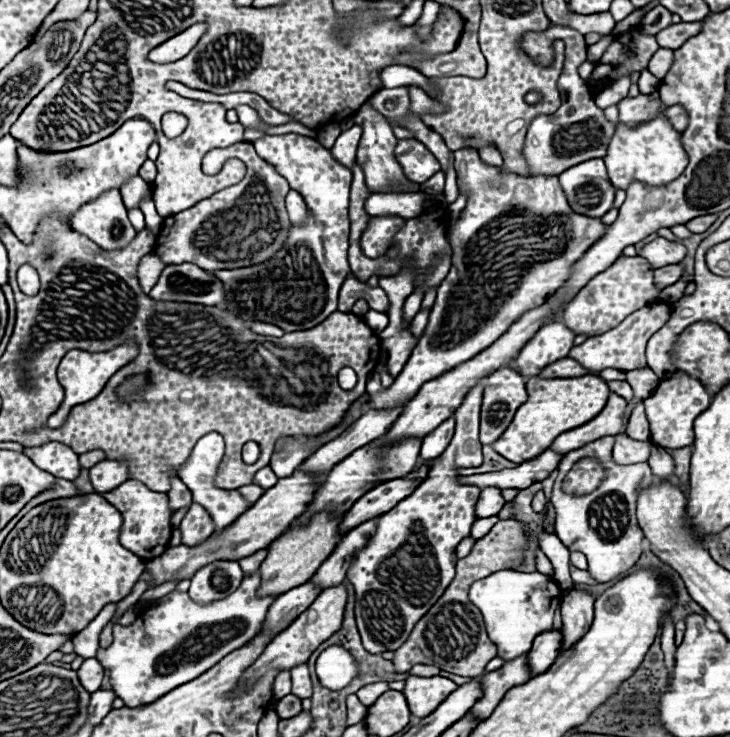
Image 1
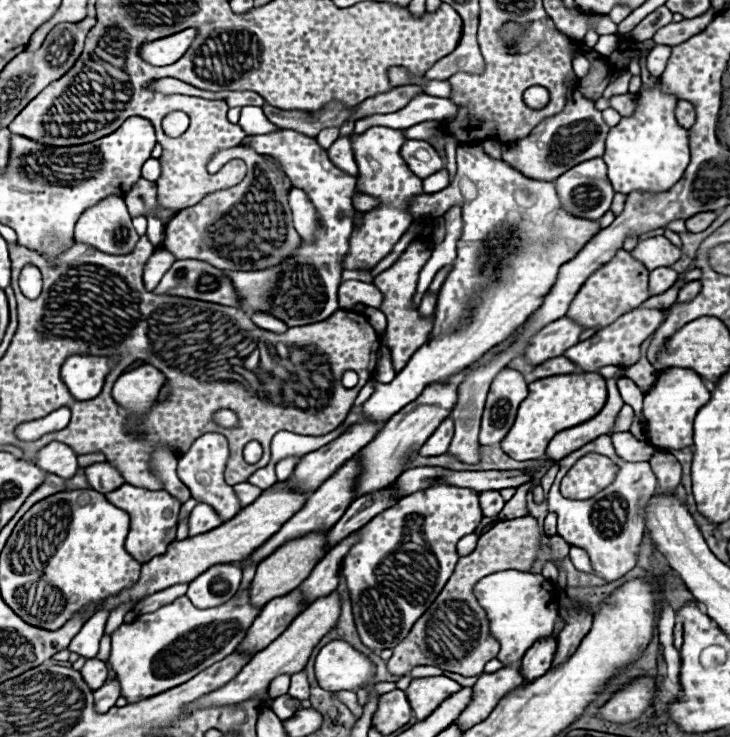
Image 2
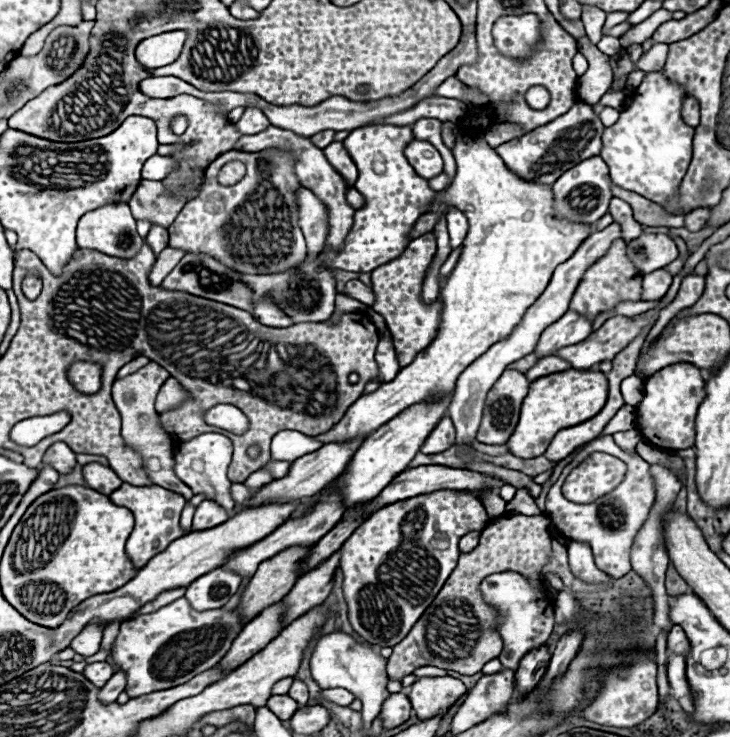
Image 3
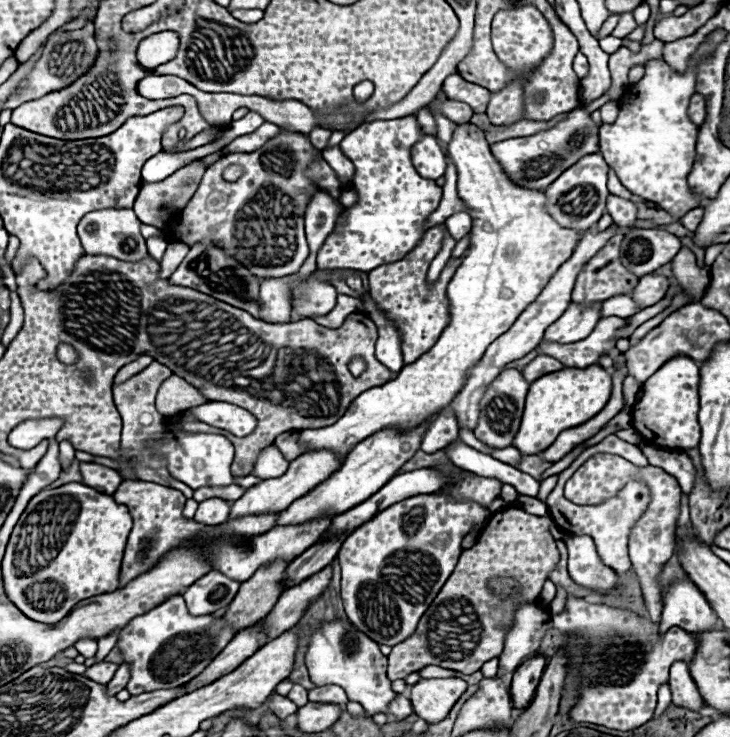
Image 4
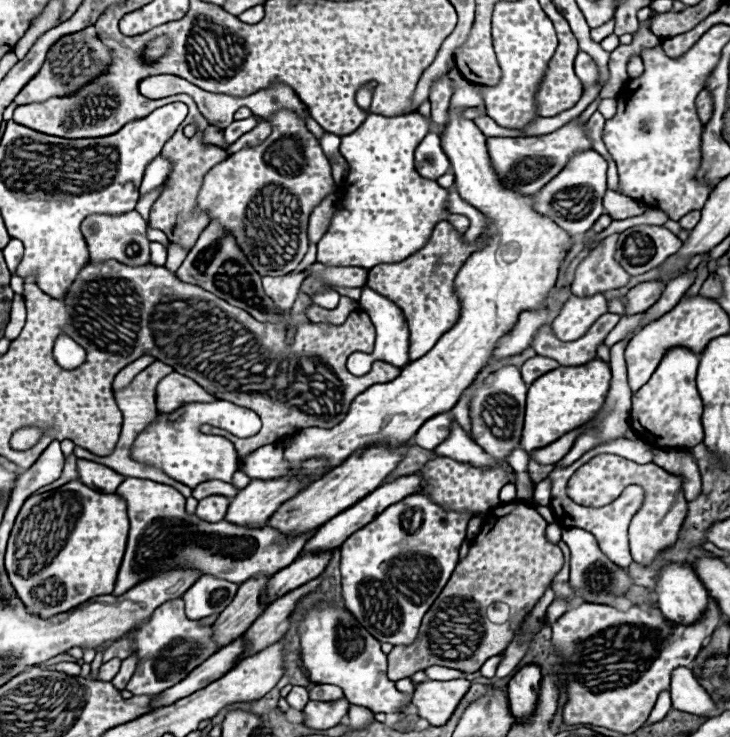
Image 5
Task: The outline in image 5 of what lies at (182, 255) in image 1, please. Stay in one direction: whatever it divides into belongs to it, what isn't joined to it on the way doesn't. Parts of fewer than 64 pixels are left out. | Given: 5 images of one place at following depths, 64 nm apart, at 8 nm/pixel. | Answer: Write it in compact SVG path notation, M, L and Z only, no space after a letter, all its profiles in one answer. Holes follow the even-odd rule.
M282 108L274 112L270 118L258 116L258 122L270 122L270 136L262 144L254 148L242 148L230 154L228 160L216 164L204 176L204 184L198 196L198 208L208 210L212 220L220 220L224 230L236 236L238 246L244 250L244 254L248 256L248 260L260 276L284 276L302 262L308 250L306 228L312 210L338 188L334 184L328 158L322 154L316 136L306 128L304 120L298 114Z

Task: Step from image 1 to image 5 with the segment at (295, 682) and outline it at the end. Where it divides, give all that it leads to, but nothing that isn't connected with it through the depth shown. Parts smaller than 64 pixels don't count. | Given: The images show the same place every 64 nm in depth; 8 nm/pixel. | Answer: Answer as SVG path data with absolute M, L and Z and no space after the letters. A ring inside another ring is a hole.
M294 686L292 692L286 696L286 702L290 704L290 708L296 708L296 710L302 710L308 702L308 690L304 686Z

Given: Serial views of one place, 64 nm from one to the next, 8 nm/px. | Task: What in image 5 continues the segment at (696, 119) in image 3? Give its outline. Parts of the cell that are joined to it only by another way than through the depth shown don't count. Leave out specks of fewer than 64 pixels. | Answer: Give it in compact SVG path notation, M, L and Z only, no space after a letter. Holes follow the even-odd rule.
M702 90L698 94L698 100L696 100L696 108L698 108L698 116L702 122L708 122L712 118L712 112L714 112L714 102L712 102L712 96L708 90Z

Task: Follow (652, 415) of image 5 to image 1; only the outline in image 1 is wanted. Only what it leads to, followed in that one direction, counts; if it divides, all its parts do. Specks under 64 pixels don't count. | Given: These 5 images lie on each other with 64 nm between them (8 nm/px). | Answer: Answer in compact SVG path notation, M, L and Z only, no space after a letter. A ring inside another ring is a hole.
M676 370L672 376L664 378L650 398L644 400L648 422L650 422L650 438L654 444L662 448L684 448L694 442L694 418L704 412L712 402L712 396L706 392L704 384L682 370Z

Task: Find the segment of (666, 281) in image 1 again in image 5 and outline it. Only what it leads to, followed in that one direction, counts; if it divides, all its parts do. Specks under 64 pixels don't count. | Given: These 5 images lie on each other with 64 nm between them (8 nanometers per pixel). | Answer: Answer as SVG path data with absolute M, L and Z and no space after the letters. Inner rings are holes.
M656 280L642 282L642 284L634 286L634 288L630 288L628 294L624 296L626 298L624 316L634 316L634 314L640 314L640 312L648 310L660 298L662 290L664 290L664 284L656 282Z

